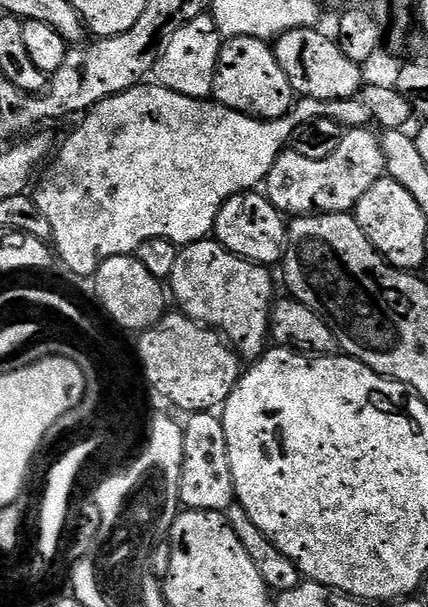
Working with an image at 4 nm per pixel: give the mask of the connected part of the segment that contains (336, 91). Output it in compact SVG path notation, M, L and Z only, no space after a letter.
M319 27L299 28L283 32L274 41L274 51L282 66L282 74L290 78L290 86L297 97L306 100L355 100L366 83L365 69L350 62L340 49Z

